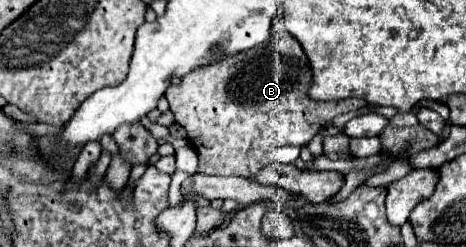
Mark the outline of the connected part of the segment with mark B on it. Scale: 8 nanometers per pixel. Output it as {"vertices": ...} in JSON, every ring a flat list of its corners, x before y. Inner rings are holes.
{"vertices":[[283,16,275,18,271,26,271,42,259,46,263,50,247,50,243,54,235,54,235,58,223,58,223,62,213,62,203,70,195,70,181,78,181,84,171,84,167,88,165,98,169,100,175,122,187,130,189,144,201,154,199,172,215,174,215,176,243,176,251,174,251,170,259,170,259,166,269,164,267,152,277,146,303,146,307,144,321,126,331,122,335,116,353,112,365,106,359,98,347,98,339,102,315,102,307,98,307,86,311,82,311,68,307,68,307,58,285,30]]}

